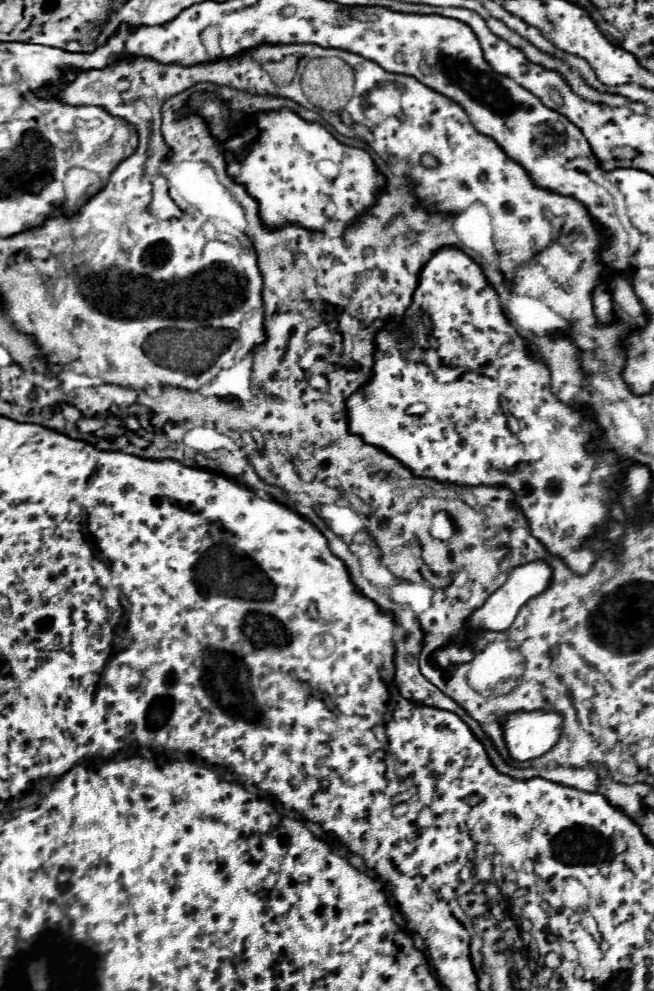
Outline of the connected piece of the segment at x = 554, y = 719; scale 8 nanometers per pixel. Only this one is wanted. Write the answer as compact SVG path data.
M511 712L501 720L503 738L509 756L525 762L547 754L563 734L563 716L559 712Z

